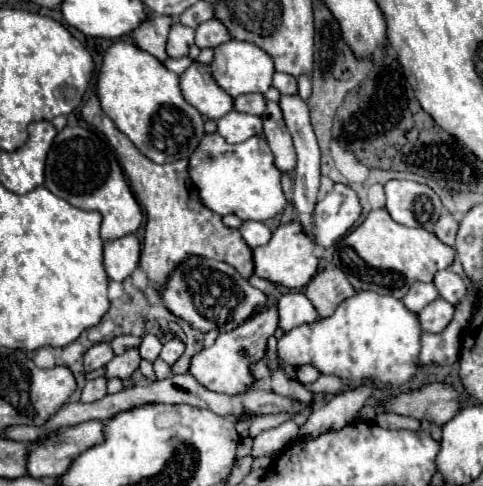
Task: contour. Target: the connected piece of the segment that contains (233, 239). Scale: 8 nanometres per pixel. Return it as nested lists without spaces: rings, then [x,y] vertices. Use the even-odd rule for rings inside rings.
[[[90,96],[82,106],[82,118],[98,128],[108,142],[112,144],[117,160],[130,182],[130,188],[136,200],[146,208],[146,230],[144,230],[144,246],[140,256],[140,268],[148,274],[148,280],[154,288],[162,288],[166,276],[188,256],[206,256],[220,262],[226,262],[238,270],[242,278],[250,278],[254,272],[252,250],[244,242],[238,230],[226,228],[222,224],[222,216],[208,210],[188,176],[188,160],[156,164],[130,142],[130,138],[116,128],[116,124],[102,112],[98,96]]]

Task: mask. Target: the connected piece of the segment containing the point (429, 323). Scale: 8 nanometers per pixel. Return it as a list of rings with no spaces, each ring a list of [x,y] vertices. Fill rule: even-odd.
[[[436,298],[428,306],[424,306],[418,316],[424,332],[442,332],[454,316],[454,306],[450,302],[444,302],[444,298]]]

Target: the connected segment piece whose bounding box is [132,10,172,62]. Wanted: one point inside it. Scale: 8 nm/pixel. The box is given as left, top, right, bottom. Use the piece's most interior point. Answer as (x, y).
(151, 35)

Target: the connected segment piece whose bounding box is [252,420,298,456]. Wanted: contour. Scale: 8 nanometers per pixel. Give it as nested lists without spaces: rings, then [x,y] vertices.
[[[288,420],[282,426],[266,430],[260,436],[256,436],[254,438],[254,450],[252,450],[252,454],[254,456],[264,456],[268,452],[282,450],[284,446],[288,446],[296,438],[298,438],[298,426],[292,420]]]

